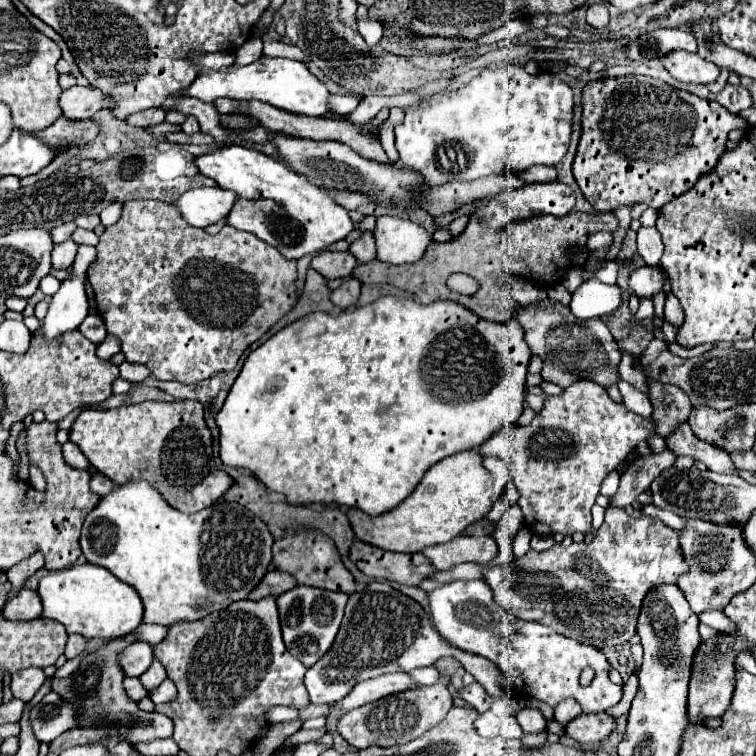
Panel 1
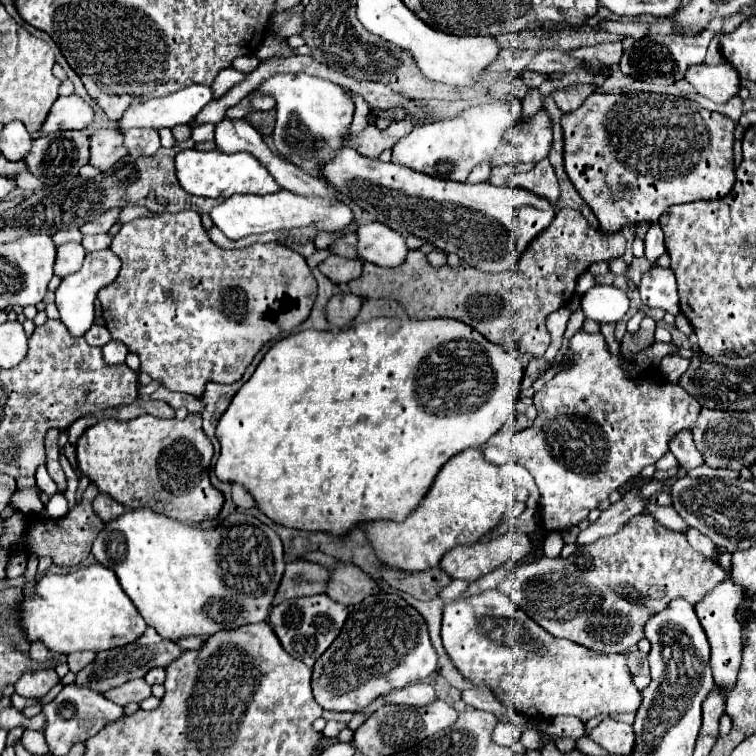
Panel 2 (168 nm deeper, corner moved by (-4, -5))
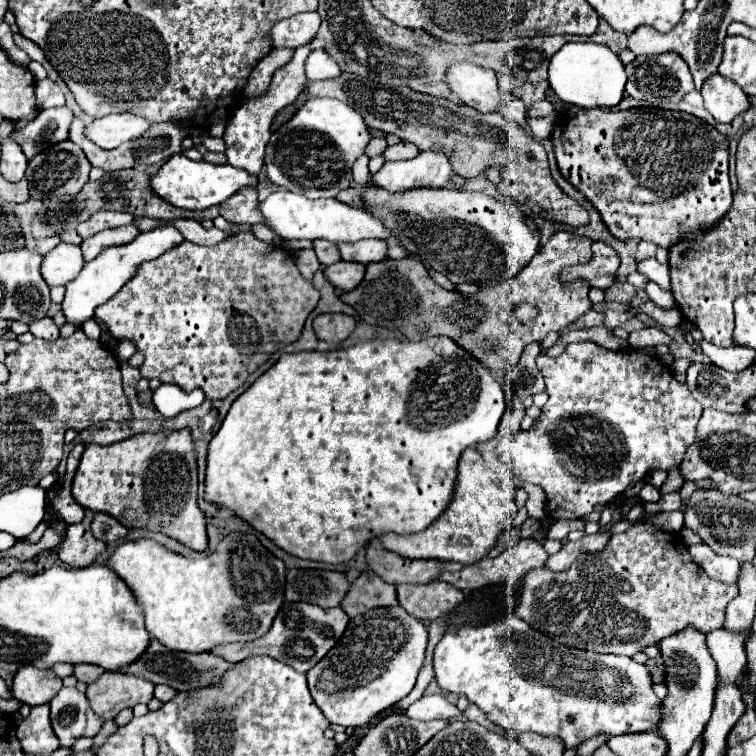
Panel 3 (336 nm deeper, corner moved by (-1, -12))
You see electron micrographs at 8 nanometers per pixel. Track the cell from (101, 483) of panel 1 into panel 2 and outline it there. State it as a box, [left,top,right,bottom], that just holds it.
[93,493,125,521]

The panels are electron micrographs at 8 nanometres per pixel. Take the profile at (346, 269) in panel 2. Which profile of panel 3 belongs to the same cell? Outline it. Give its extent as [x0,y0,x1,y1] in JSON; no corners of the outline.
[326,260,366,292]

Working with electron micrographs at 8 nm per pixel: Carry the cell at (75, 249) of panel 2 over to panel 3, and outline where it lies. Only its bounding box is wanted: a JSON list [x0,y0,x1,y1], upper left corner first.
[40,242,84,286]

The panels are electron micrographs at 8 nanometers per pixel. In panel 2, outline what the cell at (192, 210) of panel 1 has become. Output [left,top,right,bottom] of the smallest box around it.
[209,191,353,239]

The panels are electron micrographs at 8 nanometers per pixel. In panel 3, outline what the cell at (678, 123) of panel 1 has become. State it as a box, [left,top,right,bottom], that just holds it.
[550,108,732,248]

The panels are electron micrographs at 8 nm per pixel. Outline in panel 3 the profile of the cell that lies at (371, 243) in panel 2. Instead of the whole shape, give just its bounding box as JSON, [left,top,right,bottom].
[336,240,388,264]

